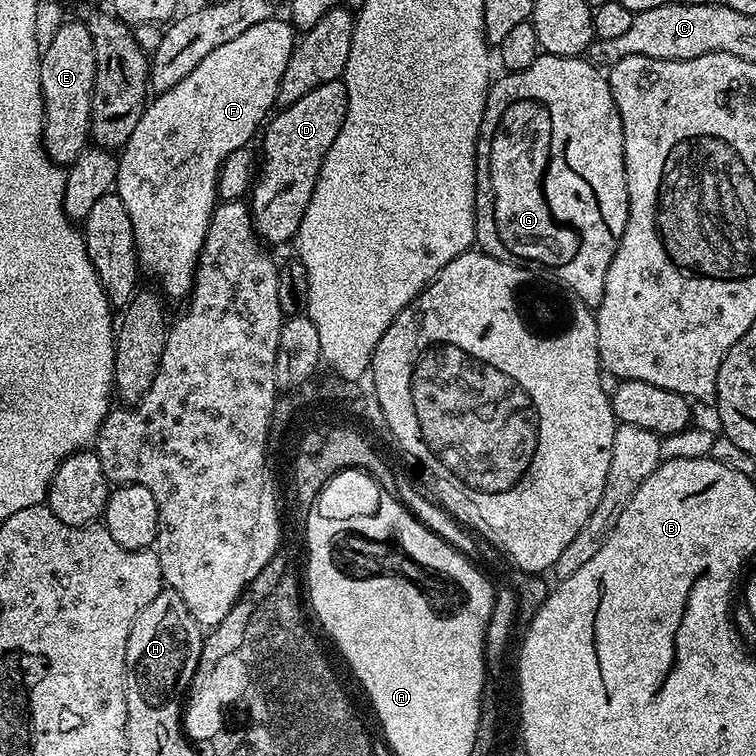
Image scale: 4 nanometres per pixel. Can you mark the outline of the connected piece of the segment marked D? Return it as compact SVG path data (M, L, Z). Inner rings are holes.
M343 79L325 80L310 90L310 94L298 98L298 102L281 107L267 121L262 132L264 152L262 148L258 175L250 193L252 223L256 225L256 235L261 241L269 245L284 244L295 237L302 214L306 214L306 206L314 194L320 162L326 150L334 146L347 109L348 91Z

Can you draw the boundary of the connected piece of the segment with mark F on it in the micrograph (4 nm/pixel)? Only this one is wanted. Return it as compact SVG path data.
M269 18L259 21L254 26L250 26L250 30L238 34L238 38L234 38L234 42L226 42L222 46L218 46L218 50L210 50L210 54L206 54L206 58L202 58L202 62L198 62L198 66L194 66L194 70L190 70L190 74L186 74L186 78L182 78L182 82L178 82L178 86L170 86L170 90L153 95L150 103L145 107L142 118L138 118L138 126L134 126L134 134L130 134L130 138L119 153L120 165L114 191L117 196L122 198L122 206L126 206L126 214L130 214L130 222L134 226L136 259L139 260L141 269L147 275L149 272L160 283L159 291L169 301L171 301L170 299L183 301L191 293L192 283L196 281L196 263L200 261L200 251L206 242L206 230L210 226L210 218L218 203L216 183L222 162L234 150L251 145L253 143L252 135L256 131L256 135L261 131L262 125L269 119L273 109L277 107L278 82L282 82L282 73L286 71L286 62L290 62L290 54L298 36L293 25L287 19L284 19L285 21L276 19Z

